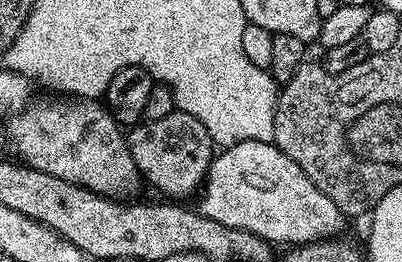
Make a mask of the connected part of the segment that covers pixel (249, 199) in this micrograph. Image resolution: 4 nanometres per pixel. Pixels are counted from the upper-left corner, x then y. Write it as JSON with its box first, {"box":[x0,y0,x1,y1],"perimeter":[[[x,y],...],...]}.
{"box":[198,140,345,246],"perimeter":[[[246,140],[226,145],[223,152],[214,157],[198,193],[198,211],[204,216],[213,218],[213,222],[221,222],[221,226],[229,226],[233,230],[245,230],[249,234],[257,234],[272,246],[298,246],[312,244],[318,240],[330,240],[338,237],[345,223],[343,212],[313,182],[309,182],[309,174],[289,158],[275,143],[266,144],[256,140]]]}

